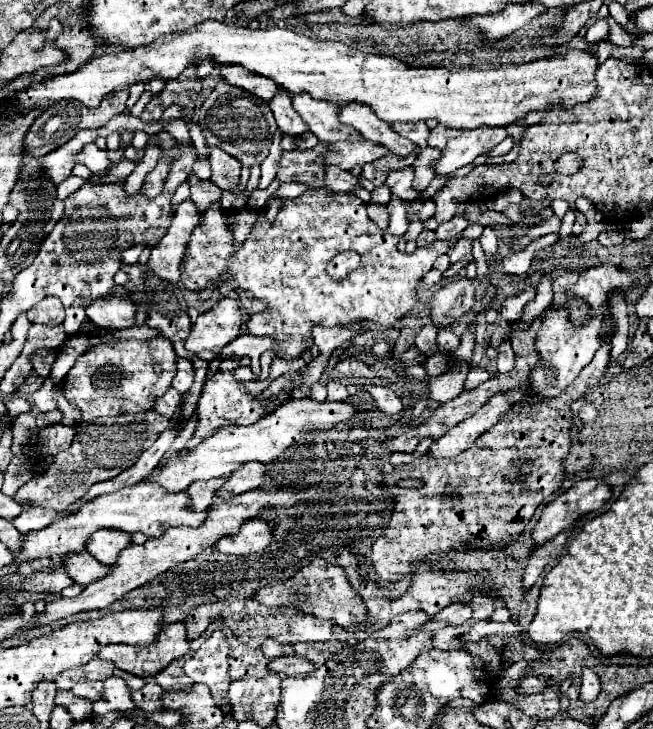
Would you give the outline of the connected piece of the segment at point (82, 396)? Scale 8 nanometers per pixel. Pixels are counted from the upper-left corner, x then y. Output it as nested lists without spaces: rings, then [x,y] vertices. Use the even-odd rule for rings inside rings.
[[[162,335],[138,341],[138,339],[110,339],[90,347],[82,353],[74,367],[68,371],[62,389],[68,403],[76,405],[82,413],[82,421],[94,421],[98,417],[140,413],[152,409],[156,397],[164,395],[170,387],[176,369],[176,351],[170,339]]]

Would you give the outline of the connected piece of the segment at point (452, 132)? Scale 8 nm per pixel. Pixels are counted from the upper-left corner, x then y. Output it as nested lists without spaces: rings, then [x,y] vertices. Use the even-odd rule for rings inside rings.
[[[438,123],[434,129],[432,129],[432,133],[430,133],[430,139],[428,139],[428,145],[430,147],[446,147],[446,143],[452,139],[452,137],[456,137],[456,135],[460,135],[462,131],[460,129],[450,129],[450,127],[444,127],[442,123]]]

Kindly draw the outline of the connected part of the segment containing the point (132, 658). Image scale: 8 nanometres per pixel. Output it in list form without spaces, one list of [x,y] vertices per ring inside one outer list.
[[[168,623],[162,625],[156,645],[152,647],[130,647],[120,643],[110,643],[108,647],[102,647],[98,657],[110,659],[118,669],[124,669],[128,673],[148,677],[162,671],[172,659],[184,657],[190,653],[190,645],[186,639],[184,623]]]

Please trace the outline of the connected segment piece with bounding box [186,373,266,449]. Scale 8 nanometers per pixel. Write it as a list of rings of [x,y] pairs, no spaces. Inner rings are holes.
[[[216,373],[210,381],[206,381],[200,401],[198,401],[198,427],[194,437],[186,443],[186,449],[194,449],[196,443],[200,443],[202,439],[206,439],[208,435],[212,435],[216,429],[224,427],[224,425],[248,425],[254,423],[256,419],[264,417],[264,403],[266,401],[250,401],[250,393],[242,387],[232,387],[232,375],[230,373]]]

